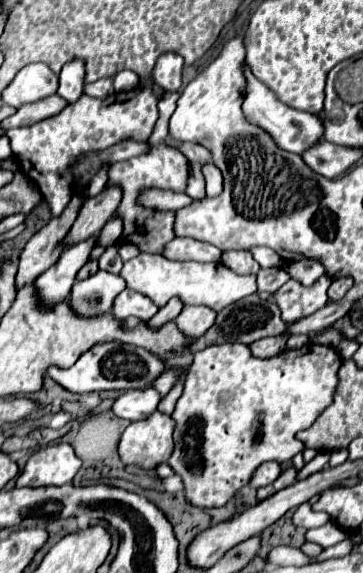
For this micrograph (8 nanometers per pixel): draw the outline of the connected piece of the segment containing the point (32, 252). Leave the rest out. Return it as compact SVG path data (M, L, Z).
M77 191L69 207L65 209L65 213L57 219L51 219L39 233L35 233L29 239L29 243L21 253L21 263L17 271L17 289L21 289L27 283L33 283L41 273L45 273L59 259L61 249L57 249L57 245L73 225L79 207L81 207L81 197Z

